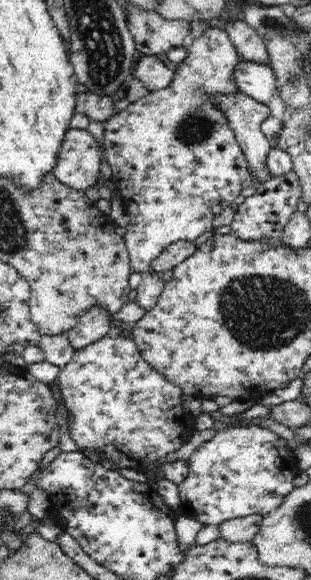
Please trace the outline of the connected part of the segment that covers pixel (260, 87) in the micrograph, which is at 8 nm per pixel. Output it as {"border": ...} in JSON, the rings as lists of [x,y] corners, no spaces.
{"border":[[[242,59],[234,71],[234,80],[238,91],[263,104],[272,101],[278,92],[275,71],[268,64]]]}

